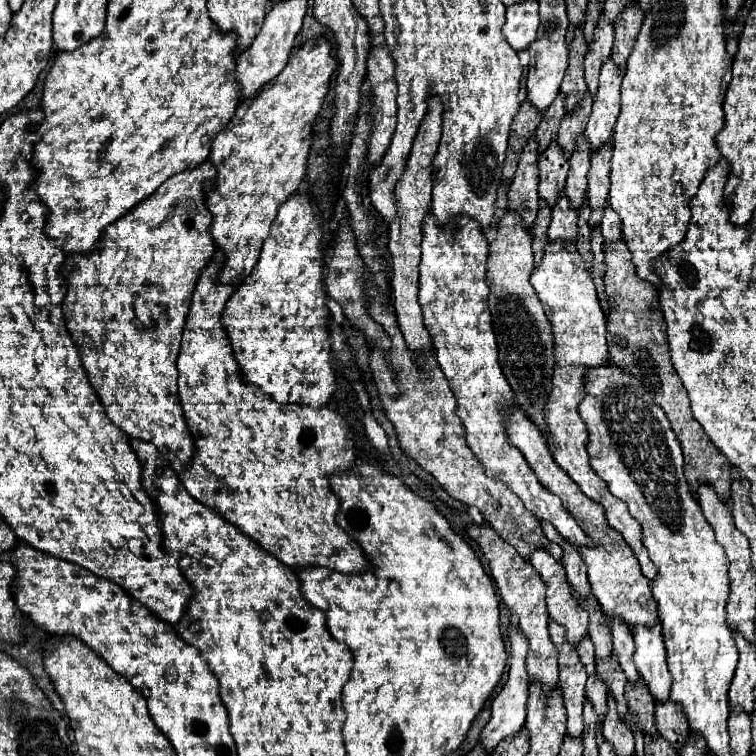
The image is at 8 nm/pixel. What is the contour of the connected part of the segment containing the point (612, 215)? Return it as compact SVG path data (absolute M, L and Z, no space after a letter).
M606 203L606 207L604 207L604 219L602 219L602 223L600 223L600 229L602 229L602 235L604 235L604 241L606 241L606 243L618 241L618 239L622 237L620 217L616 215L616 211L612 211L610 203Z

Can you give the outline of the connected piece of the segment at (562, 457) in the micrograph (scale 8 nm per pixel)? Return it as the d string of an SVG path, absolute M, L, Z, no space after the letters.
M548 241L544 247L544 257L538 267L534 267L530 275L530 283L536 289L538 299L544 305L546 317L552 325L554 333L554 373L552 373L552 389L546 403L546 429L548 429L548 449L554 457L554 461L574 479L574 483L580 487L580 491L590 497L592 501L600 503L606 511L608 525L616 529L624 541L634 551L644 577L654 579L656 567L650 563L648 551L642 545L642 527L636 523L630 513L628 505L620 499L616 499L606 483L592 471L588 463L586 453L586 439L588 431L578 415L578 405L584 399L584 369L586 367L598 367L600 363L606 363L608 359L608 343L606 343L606 319L600 309L596 289L592 283L590 271L584 267L584 259L580 257L574 243L560 243L560 241Z

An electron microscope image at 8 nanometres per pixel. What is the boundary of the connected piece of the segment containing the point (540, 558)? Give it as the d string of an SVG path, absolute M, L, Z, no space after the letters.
M544 549L534 551L528 563L540 573L540 577L548 587L546 605L548 605L550 619L564 625L570 645L578 647L582 637L586 637L588 613L580 607L578 599L572 595L572 587L566 581L562 563L556 561L552 555L548 555L548 551Z

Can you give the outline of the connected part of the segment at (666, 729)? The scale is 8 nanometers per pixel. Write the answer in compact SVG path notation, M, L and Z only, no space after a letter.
M670 699L668 703L656 703L656 727L658 733L676 749L682 749L690 733L684 711L680 711L680 707L676 707L676 703L672 703Z

